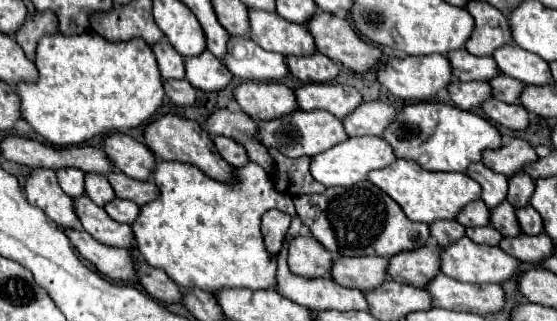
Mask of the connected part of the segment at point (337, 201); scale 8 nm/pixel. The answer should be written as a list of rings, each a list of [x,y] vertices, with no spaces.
[[[370,181],[352,187],[328,187],[322,195],[300,195],[294,197],[294,205],[302,223],[310,227],[312,235],[334,259],[338,259],[338,255],[378,255],[390,259],[398,253],[424,247],[430,239],[430,225],[410,221],[402,207]]]

